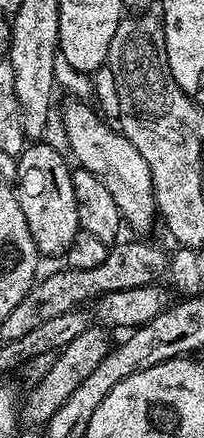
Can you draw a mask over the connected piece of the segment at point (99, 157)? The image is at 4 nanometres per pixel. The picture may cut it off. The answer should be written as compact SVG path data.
M69 98L64 108L59 108L58 113L66 125L66 139L70 141L70 155L77 159L79 166L85 171L94 173L110 189L115 203L120 210L120 218L132 231L148 231L158 223L154 185L150 177L150 165L134 145L119 130L107 127L100 123L98 116L86 109L75 98Z

